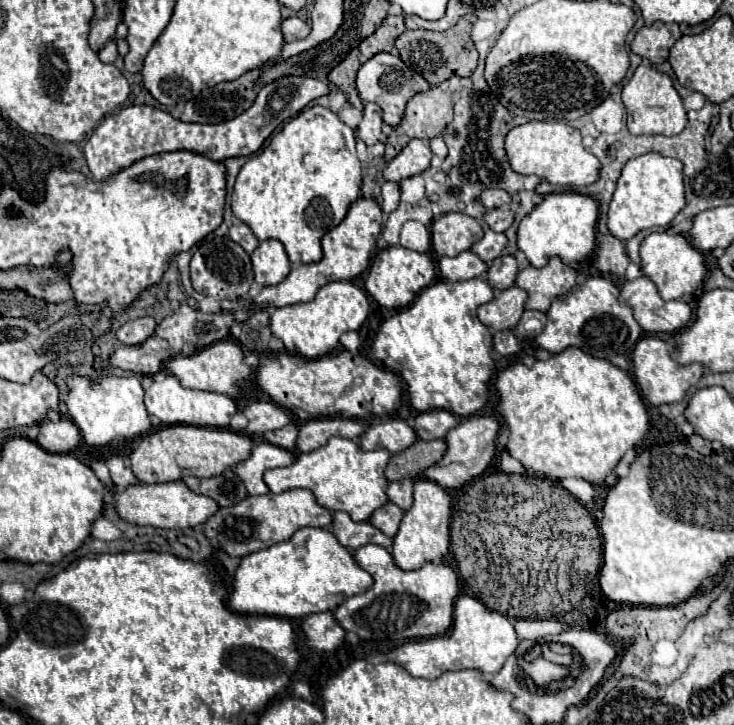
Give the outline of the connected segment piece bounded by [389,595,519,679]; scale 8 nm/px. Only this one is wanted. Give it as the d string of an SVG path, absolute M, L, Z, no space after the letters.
M461 595L455 601L453 627L447 635L409 641L393 649L389 653L389 659L403 665L413 677L425 677L425 679L437 679L447 671L459 671L459 669L479 669L483 673L497 673L503 667L505 659L511 653L515 653L517 645L519 637L515 633L513 623L505 615L489 611L475 597Z

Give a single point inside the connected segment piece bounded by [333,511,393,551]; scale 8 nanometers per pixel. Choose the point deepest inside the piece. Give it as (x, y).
(351, 534)

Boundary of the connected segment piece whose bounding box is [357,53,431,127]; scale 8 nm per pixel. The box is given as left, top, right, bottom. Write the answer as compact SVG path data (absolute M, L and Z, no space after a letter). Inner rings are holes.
M389 53L375 55L365 65L361 65L361 69L357 73L357 91L359 91L361 99L377 103L383 109L383 121L391 127L399 125L399 121L403 119L407 101L415 93L421 93L421 91L427 91L427 89L431 89L431 85L419 73L415 73L399 57L393 57Z

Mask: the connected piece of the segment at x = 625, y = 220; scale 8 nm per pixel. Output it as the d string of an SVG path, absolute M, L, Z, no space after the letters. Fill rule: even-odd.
M647 153L631 159L619 181L609 205L607 227L613 237L619 241L629 241L635 233L649 227L665 227L675 215L687 205L685 187L683 187L683 163L673 157L663 157L659 153Z

